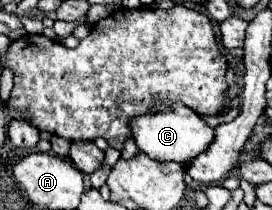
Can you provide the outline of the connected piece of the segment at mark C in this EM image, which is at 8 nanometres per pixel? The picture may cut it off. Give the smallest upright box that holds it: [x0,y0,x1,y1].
[129,105,215,163]

